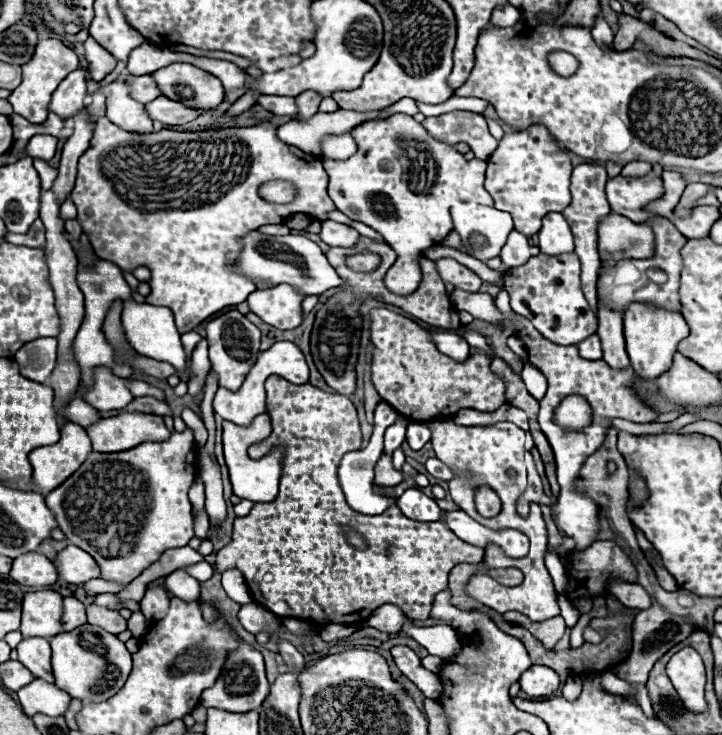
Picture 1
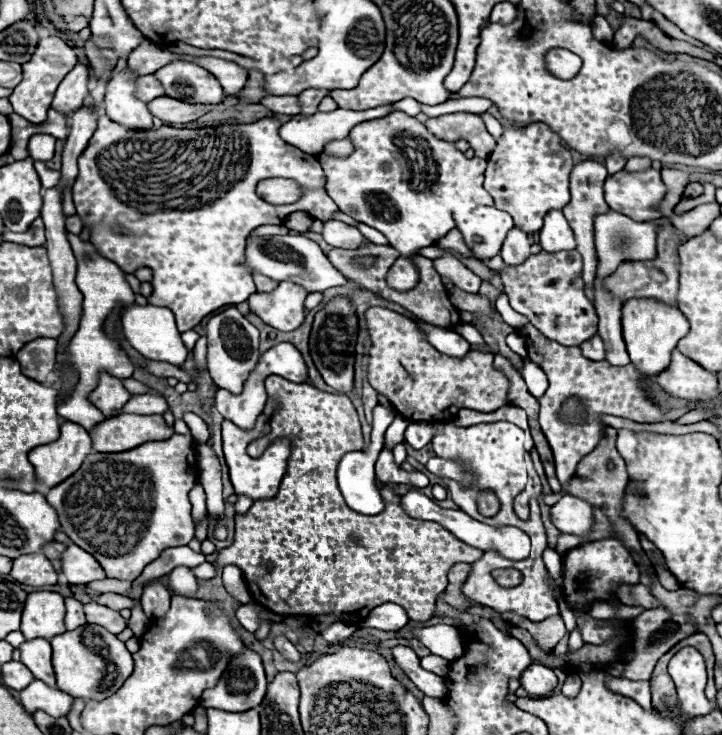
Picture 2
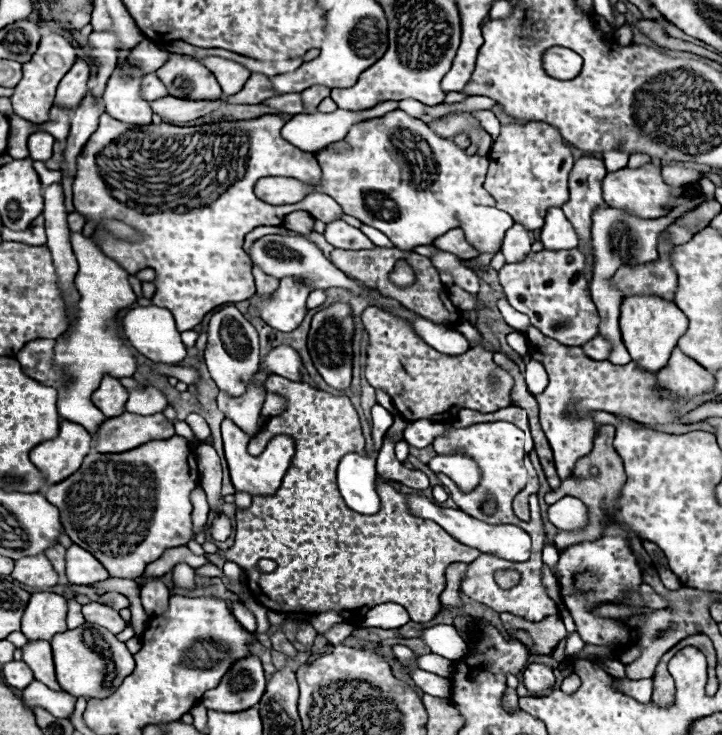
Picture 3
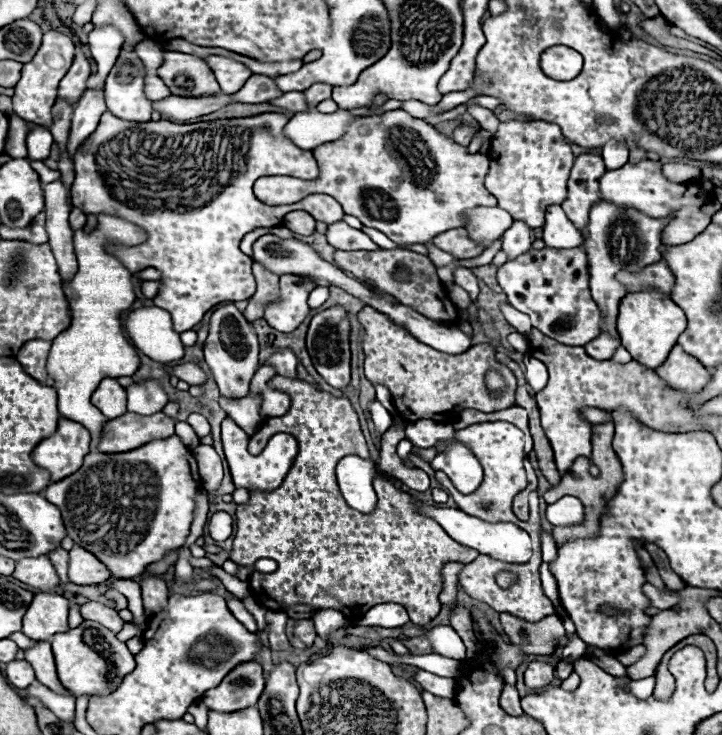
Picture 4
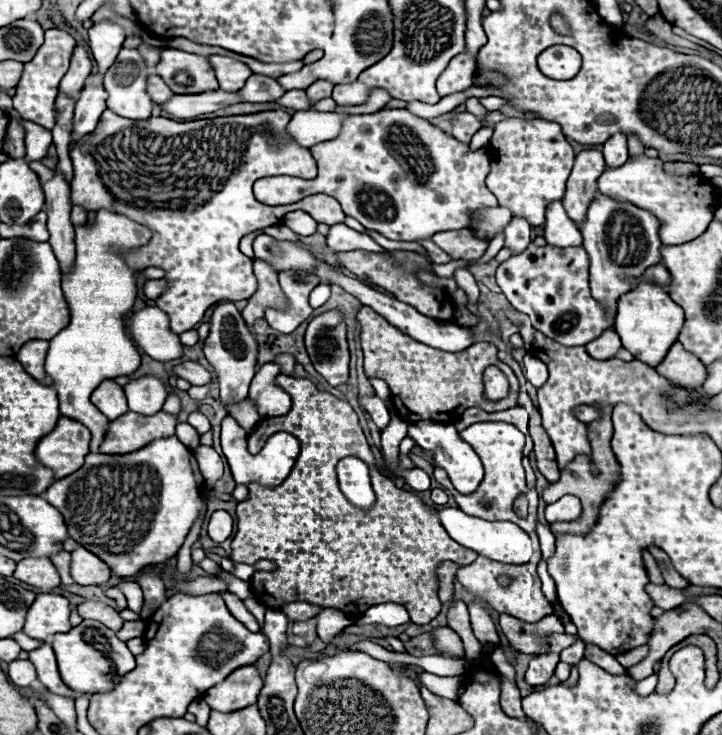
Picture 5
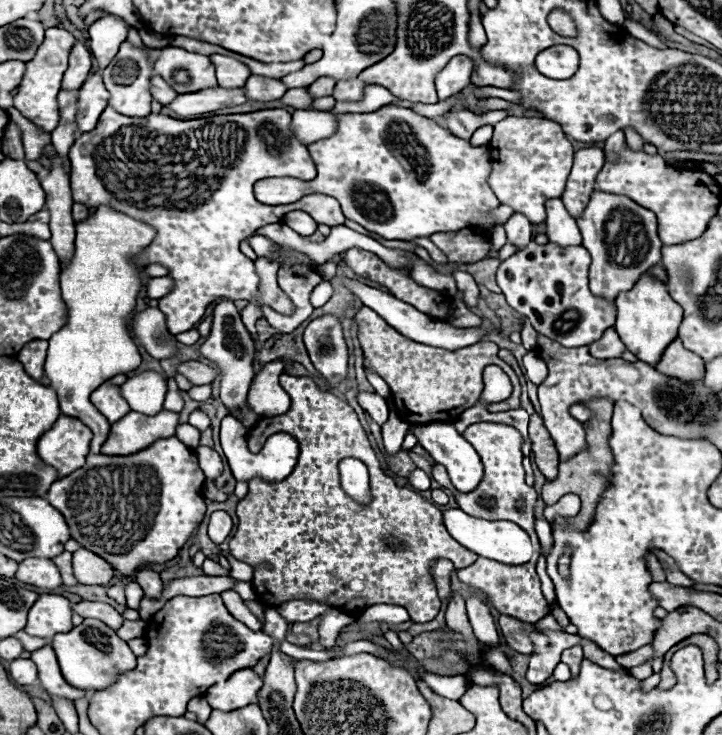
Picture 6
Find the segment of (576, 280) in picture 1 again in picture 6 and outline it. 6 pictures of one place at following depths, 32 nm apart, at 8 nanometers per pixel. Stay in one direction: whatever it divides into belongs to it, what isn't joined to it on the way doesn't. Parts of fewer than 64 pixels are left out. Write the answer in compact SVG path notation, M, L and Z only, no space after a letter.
M532 240L526 248L502 260L496 278L508 306L526 316L538 334L566 348L578 348L600 340L604 330L616 322L616 306L594 298L588 290L588 266L590 256L584 246L564 248L552 242L536 244Z

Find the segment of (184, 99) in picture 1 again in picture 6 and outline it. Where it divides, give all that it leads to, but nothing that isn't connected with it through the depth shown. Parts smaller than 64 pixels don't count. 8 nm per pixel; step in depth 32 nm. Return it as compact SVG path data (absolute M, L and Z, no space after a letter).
M166 46L154 62L154 72L162 76L178 94L198 92L216 86L214 64L208 56L186 52L178 46Z

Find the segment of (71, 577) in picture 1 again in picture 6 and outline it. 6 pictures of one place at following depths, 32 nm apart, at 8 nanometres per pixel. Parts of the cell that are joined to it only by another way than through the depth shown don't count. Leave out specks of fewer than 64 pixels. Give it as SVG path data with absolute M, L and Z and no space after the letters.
M80 548L74 552L72 566L74 566L76 580L88 586L96 586L96 584L108 586L110 580L116 576L114 568L106 560L100 560L100 556L96 556L94 552L88 552L86 548Z

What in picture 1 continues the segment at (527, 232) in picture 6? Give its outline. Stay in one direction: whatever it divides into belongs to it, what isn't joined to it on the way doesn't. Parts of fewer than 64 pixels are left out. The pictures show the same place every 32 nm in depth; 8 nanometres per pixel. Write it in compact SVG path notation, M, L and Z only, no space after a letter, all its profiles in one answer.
M512 232L500 252L500 258L504 262L506 268L514 268L514 266L520 266L524 264L528 258L530 258L530 238L520 234L520 232Z

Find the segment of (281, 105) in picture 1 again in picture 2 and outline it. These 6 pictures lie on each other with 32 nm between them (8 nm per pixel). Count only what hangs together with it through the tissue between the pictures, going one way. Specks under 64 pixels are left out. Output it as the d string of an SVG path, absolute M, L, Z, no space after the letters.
M266 96L260 100L260 104L264 104L266 108L270 108L276 114L300 114L300 104L298 104L298 96Z

